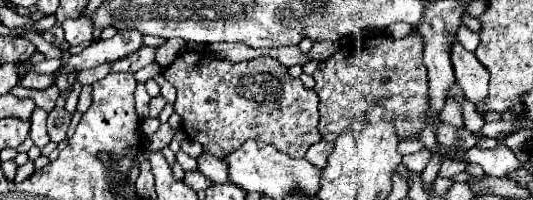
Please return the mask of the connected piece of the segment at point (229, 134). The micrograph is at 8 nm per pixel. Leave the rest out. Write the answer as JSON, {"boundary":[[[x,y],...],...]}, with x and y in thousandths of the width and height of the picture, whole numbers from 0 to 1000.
{"boundary":[[[345,260],[308,350],[308,390],[334,460],[326,560],[340,585],[353,700],[375,710],[383,780],[394,770],[424,800],[462,700],[492,700],[525,760],[567,790],[585,720],[604,700],[593,640],[593,460],[548,390],[540,340],[514,290],[499,280],[435,320],[375,260]]]}

